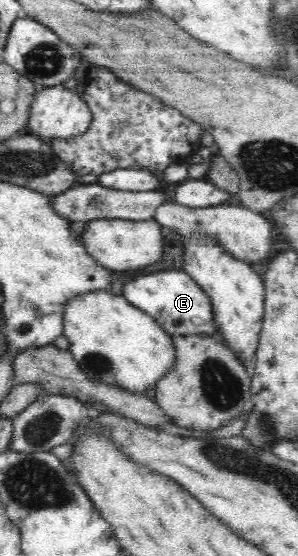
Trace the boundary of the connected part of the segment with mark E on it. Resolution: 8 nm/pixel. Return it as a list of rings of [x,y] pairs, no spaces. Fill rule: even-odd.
[[[171,269],[132,277],[122,287],[122,295],[135,307],[148,313],[171,336],[217,334],[212,301],[205,290],[184,270]]]

